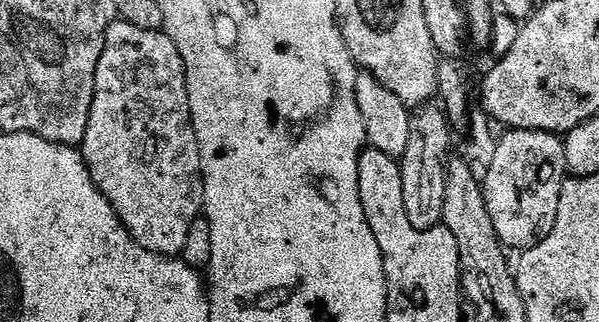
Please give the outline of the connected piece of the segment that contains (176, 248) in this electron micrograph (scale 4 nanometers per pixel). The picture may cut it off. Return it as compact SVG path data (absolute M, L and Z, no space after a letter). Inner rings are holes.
M120 18L109 26L109 30L105 34L105 50L101 54L101 62L97 62L93 106L89 110L89 126L85 130L81 151L93 182L99 187L101 194L105 194L105 198L109 198L113 210L119 215L132 238L141 246L145 246L145 250L158 256L182 257L185 242L189 239L189 230L193 230L193 222L197 222L203 216L203 159L189 110L187 68L183 64L177 46L167 37L166 32L145 30Z

